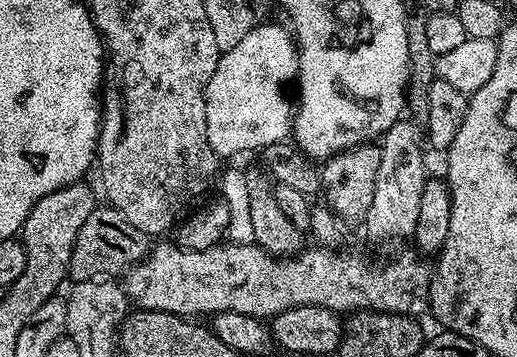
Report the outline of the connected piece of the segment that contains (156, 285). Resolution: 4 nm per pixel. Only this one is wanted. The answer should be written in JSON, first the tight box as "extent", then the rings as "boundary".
{"extent":[123,244,431,320],"boundary":[[[176,244],[154,245],[149,253],[128,271],[123,287],[128,300],[141,310],[158,310],[168,314],[194,316],[193,314],[222,314],[230,310],[246,314],[248,318],[272,320],[284,310],[296,306],[318,306],[334,312],[358,310],[382,310],[388,314],[424,315],[429,308],[429,280],[431,266],[416,253],[401,254],[386,266],[376,266],[357,254],[340,254],[340,249],[302,249],[291,258],[275,258],[256,244],[230,245],[229,254],[224,245],[218,244],[206,250],[187,250]]]}

